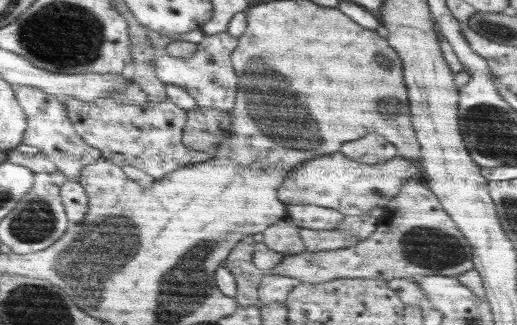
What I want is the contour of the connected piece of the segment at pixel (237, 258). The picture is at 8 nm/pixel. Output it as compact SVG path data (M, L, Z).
M246 237L237 243L229 256L224 260L225 265L235 277L235 301L239 307L251 307L259 303L258 289L264 279L265 272L257 268L252 261L256 242Z

